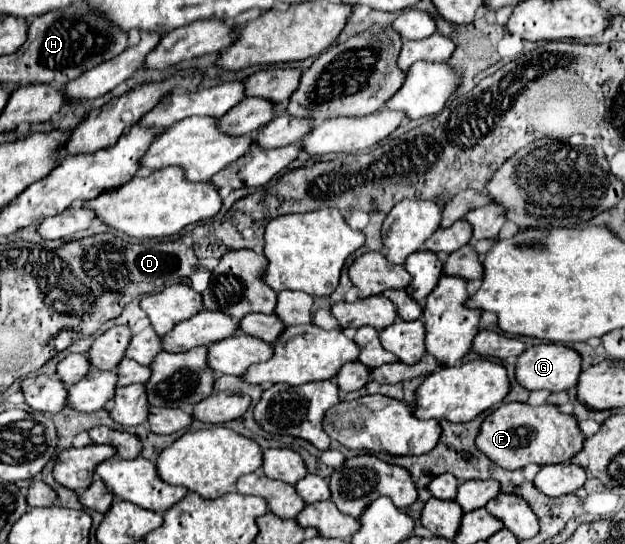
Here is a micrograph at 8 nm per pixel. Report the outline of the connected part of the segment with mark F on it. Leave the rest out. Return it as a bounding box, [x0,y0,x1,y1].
[475,403,585,469]

